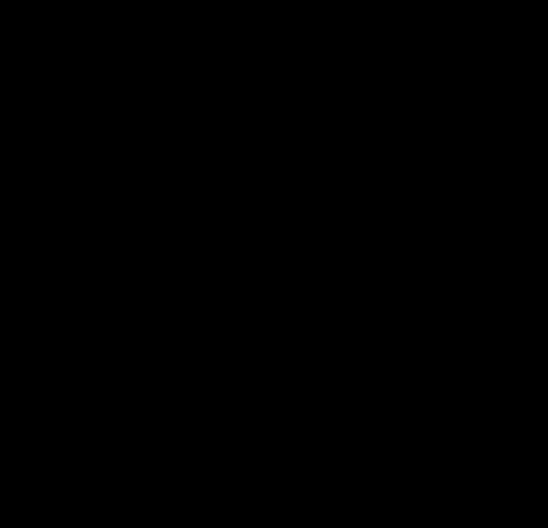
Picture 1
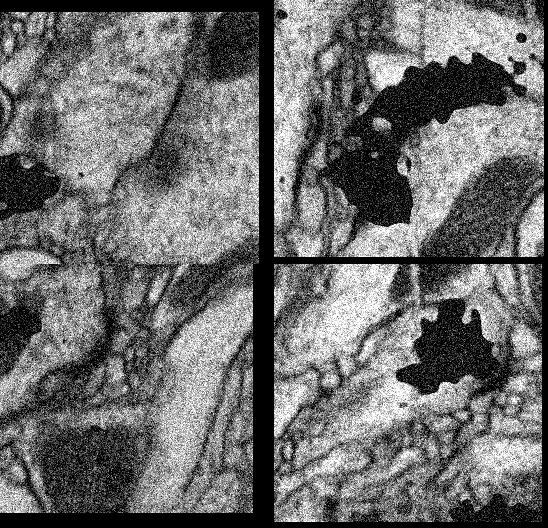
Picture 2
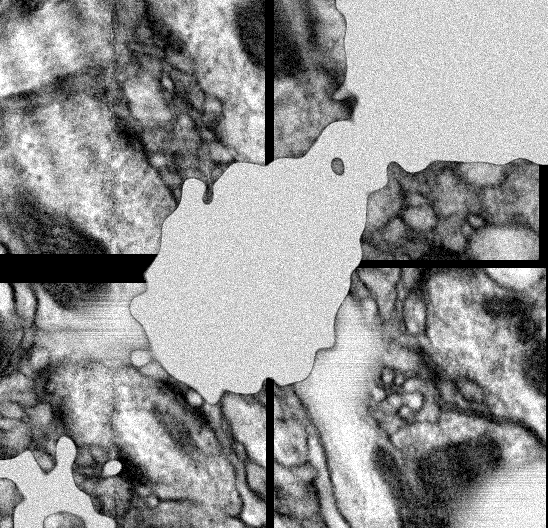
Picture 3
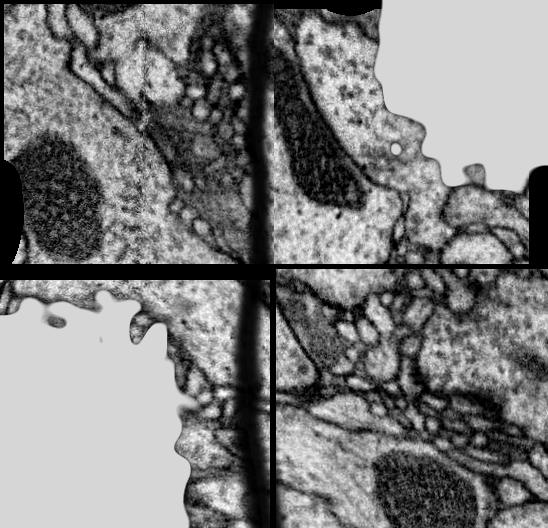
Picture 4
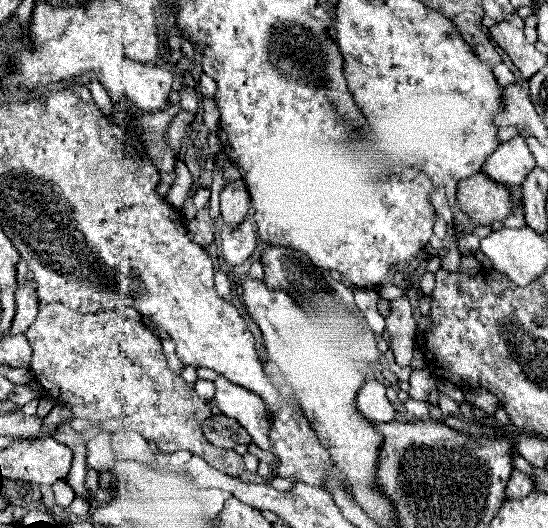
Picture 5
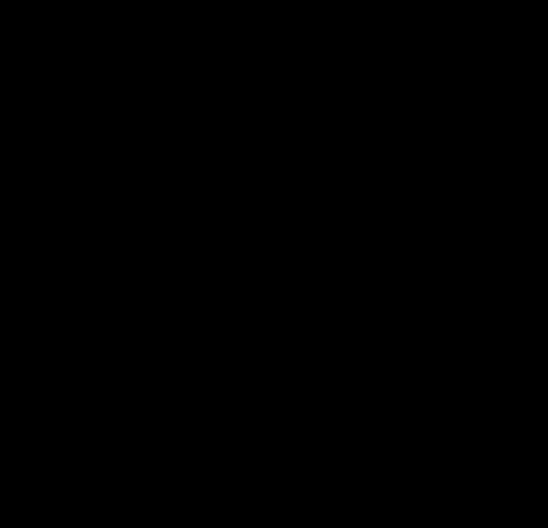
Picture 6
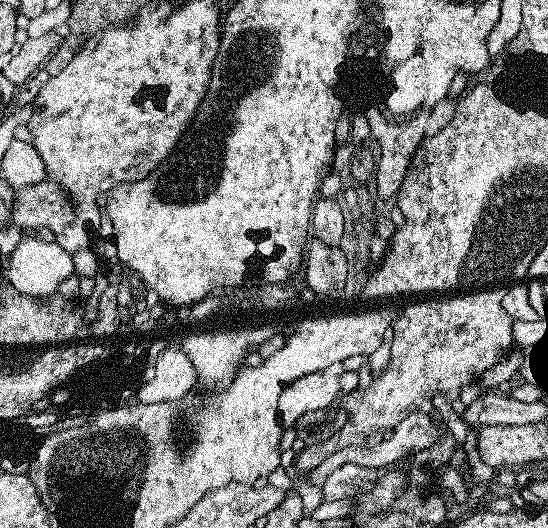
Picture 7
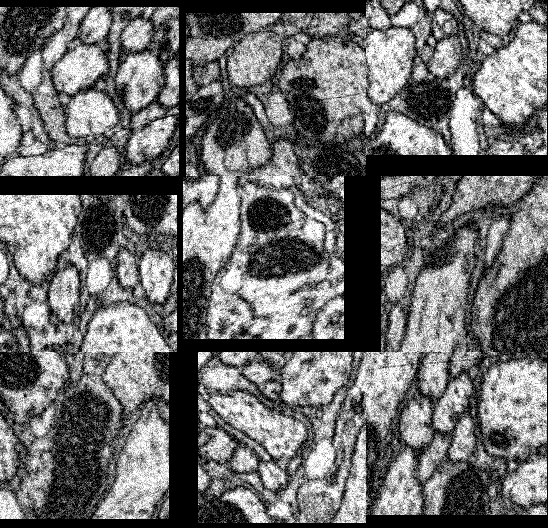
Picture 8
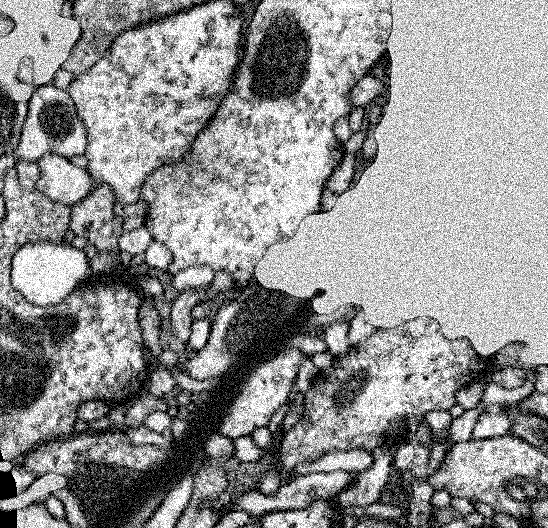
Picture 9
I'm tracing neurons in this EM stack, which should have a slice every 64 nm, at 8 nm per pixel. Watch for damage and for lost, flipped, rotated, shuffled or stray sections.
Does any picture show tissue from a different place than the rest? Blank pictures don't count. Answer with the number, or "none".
8

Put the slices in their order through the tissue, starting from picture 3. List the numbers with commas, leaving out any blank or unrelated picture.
3, 9, 2, 5, 7, 4

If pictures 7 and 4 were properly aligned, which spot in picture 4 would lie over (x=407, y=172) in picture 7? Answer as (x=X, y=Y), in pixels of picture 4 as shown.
(x=165, y=161)

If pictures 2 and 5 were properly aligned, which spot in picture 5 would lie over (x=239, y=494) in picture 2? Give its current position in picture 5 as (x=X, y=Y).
(x=294, y=511)

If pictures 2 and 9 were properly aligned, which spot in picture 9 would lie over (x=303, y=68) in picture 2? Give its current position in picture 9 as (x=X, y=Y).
(x=331, y=106)

